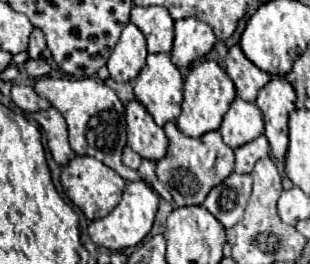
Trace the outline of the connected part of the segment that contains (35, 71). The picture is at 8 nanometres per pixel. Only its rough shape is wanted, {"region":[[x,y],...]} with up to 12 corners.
{"region":[[27,59],[25,73],[33,79],[51,73],[43,59]]}

